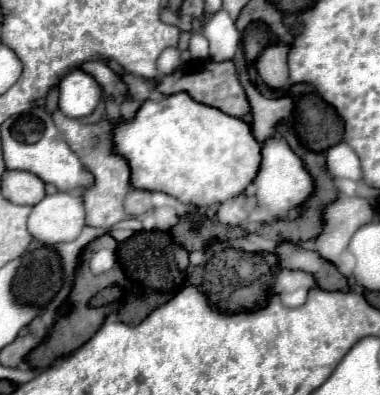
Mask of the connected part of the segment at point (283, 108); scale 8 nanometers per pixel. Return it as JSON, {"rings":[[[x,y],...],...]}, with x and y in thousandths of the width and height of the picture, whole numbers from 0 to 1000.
{"rings":[[[626,127],[621,147],[616,147],[616,162],[621,162],[621,177],[626,177],[626,197],[642,218],[642,233],[653,243],[653,258],[658,258],[658,289],[663,289],[663,309],[658,309],[658,324],[663,324],[663,339],[679,359],[695,359],[705,344],[721,339],[721,324],[726,314],[747,299],[747,294],[763,294],[768,289],[768,253],[763,243],[737,243],[737,248],[695,248],[668,218],[663,208],[653,203],[653,157],[647,157],[647,142],[642,142],[642,127]]]}

